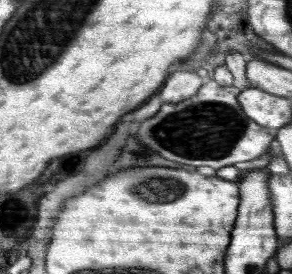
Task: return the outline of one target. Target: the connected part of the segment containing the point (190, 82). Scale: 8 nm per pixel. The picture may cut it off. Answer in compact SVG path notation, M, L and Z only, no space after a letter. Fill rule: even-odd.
M183 69L173 72L173 75L165 81L163 89L159 91L159 97L163 103L177 103L191 97L202 86L201 76L195 71Z

